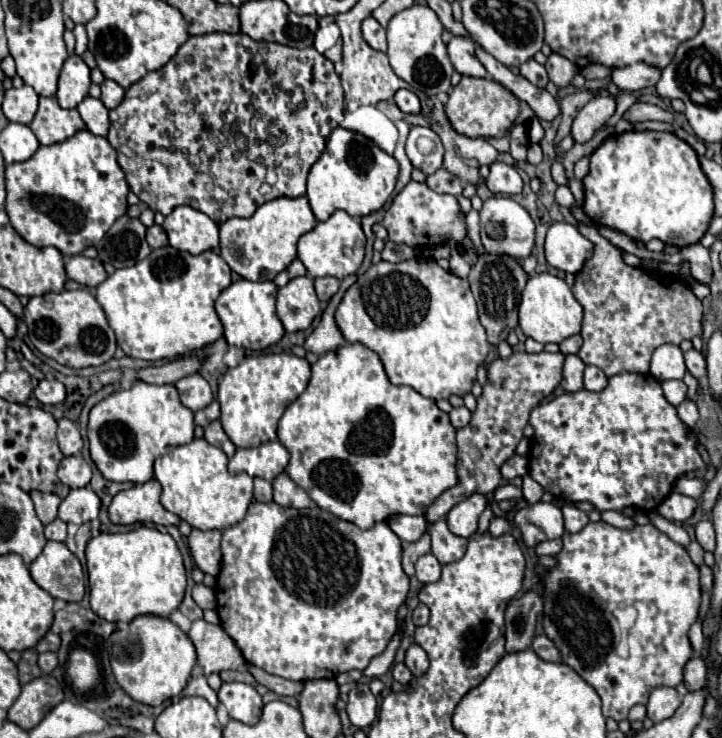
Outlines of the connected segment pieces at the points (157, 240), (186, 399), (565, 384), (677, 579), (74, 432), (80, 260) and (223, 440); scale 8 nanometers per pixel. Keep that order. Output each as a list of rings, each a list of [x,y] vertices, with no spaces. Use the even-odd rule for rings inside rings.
[[[150,226],[148,232],[146,232],[146,240],[150,244],[150,248],[162,248],[162,246],[168,246],[168,236],[164,232],[162,226]]]
[[[200,374],[184,376],[184,380],[178,380],[174,386],[180,394],[180,402],[192,412],[206,408],[214,400],[210,384]]]
[[[576,354],[566,356],[564,376],[562,376],[560,386],[562,386],[566,392],[580,392],[580,390],[584,388],[584,384],[582,384],[582,374],[584,374],[584,362],[582,362]]]
[[[600,520],[600,522],[590,522],[584,530],[576,532],[576,534],[566,532],[566,534],[562,536],[562,542],[564,542],[564,546],[562,546],[562,550],[556,554],[558,564],[556,564],[552,570],[548,570],[548,572],[544,574],[544,582],[546,582],[546,590],[544,590],[544,600],[546,600],[546,602],[544,602],[544,632],[546,632],[546,636],[556,644],[556,648],[560,650],[562,662],[568,664],[572,670],[576,670],[576,672],[598,692],[598,696],[602,698],[602,712],[604,712],[604,716],[606,716],[606,718],[614,718],[616,722],[626,720],[628,710],[630,710],[634,704],[646,704],[646,702],[648,702],[648,696],[650,696],[650,692],[652,692],[654,688],[658,688],[658,686],[678,686],[678,684],[682,684],[682,680],[684,680],[684,664],[686,664],[688,660],[692,660],[692,656],[694,656],[692,646],[690,646],[690,642],[688,642],[688,628],[690,628],[692,622],[696,622],[696,618],[698,618],[698,606],[700,606],[700,572],[698,572],[696,564],[690,560],[686,548],[682,548],[682,546],[676,544],[676,542],[672,542],[666,534],[662,534],[658,528],[654,528],[654,526],[650,526],[650,524],[648,524],[648,526],[634,526],[632,530],[618,530],[618,528],[610,526],[610,524],[606,524],[604,520]],[[620,606],[636,606],[636,610],[638,610],[638,624],[636,624],[636,626],[630,630],[630,634],[628,634],[628,646],[630,646],[630,656],[628,656],[628,658],[620,658],[620,656],[612,650],[612,646],[602,648],[602,646],[598,646],[598,644],[592,644],[592,642],[596,642],[596,640],[610,640],[610,638],[606,638],[604,634],[602,634],[602,638],[598,636],[598,634],[600,634],[600,624],[598,624],[600,618],[598,618],[598,616],[602,616],[602,614],[600,614],[602,608],[610,612],[610,610],[620,608]]]
[[[68,418],[58,420],[58,444],[60,444],[60,450],[64,456],[80,454],[80,450],[84,446],[82,436],[78,432],[78,426]]]
[[[84,254],[70,256],[64,260],[64,268],[70,280],[78,282],[84,288],[96,288],[106,280],[106,270],[100,260],[90,260]]]
[[[216,420],[216,422],[212,422],[210,426],[206,426],[206,430],[204,430],[206,434],[204,434],[204,438],[212,444],[212,446],[216,446],[216,448],[220,448],[220,450],[224,450],[224,454],[228,456],[228,458],[232,458],[234,456],[234,452],[236,452],[236,446],[230,442],[230,438],[226,436],[226,432],[222,430],[222,424]]]

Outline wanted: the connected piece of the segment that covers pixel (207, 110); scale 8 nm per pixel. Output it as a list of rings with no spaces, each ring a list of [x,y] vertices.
[[[238,32],[238,34],[204,34],[204,36],[190,36],[186,44],[180,46],[178,54],[160,70],[150,72],[136,84],[132,84],[126,90],[126,96],[122,104],[114,110],[110,110],[110,132],[108,142],[118,152],[118,164],[126,174],[126,182],[130,192],[134,192],[144,206],[148,206],[154,212],[162,212],[168,216],[172,208],[178,206],[190,206],[206,216],[210,216],[216,224],[222,224],[228,218],[240,216],[248,218],[256,208],[268,200],[276,200],[280,196],[296,198],[306,192],[306,176],[312,168],[312,164],[322,156],[328,136],[332,130],[342,122],[344,118],[344,90],[340,84],[340,78],[334,70],[334,64],[316,52],[314,48],[290,48],[276,42],[256,42],[250,36]]]

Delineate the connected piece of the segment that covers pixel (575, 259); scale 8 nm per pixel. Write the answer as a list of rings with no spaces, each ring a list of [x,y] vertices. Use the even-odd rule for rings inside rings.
[[[554,222],[546,234],[546,260],[550,266],[578,274],[584,262],[592,256],[592,242],[586,240],[574,224]]]

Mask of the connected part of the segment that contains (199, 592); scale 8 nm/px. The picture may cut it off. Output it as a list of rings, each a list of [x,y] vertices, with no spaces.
[[[196,584],[192,590],[192,598],[196,600],[196,604],[202,610],[214,610],[216,608],[216,596],[214,596],[214,588],[208,588],[204,584]]]

